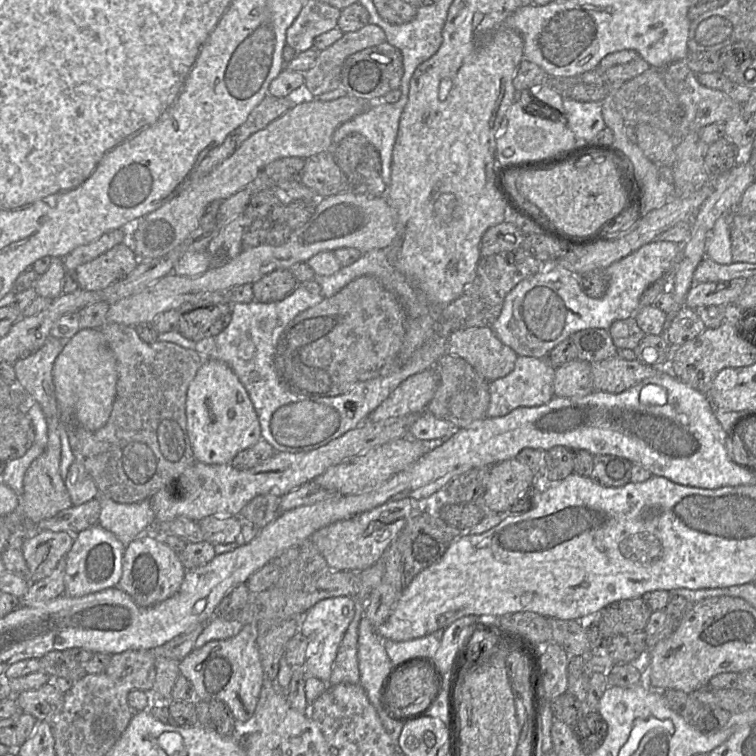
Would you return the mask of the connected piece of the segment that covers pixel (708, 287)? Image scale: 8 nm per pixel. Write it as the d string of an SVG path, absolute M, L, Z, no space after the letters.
M747 279L694 283L686 296L685 306L696 309L700 306L735 304Z

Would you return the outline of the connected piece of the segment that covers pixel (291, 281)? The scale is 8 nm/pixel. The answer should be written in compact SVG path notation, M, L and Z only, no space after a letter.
M277 269L252 284L254 301L261 303L278 302L297 288L299 282L290 269Z

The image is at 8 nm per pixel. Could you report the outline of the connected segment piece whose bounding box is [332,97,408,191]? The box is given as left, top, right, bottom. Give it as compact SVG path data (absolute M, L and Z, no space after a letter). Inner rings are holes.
M400 97L400 99L393 104L382 102L368 102L368 106L364 112L355 116L351 120L343 123L333 134L333 146L338 145L343 138L352 134L359 133L365 137L368 143L372 144L379 152L381 160L380 175L384 184L388 187L391 184L391 161L392 151L397 138L399 121L402 111L407 104L408 97Z

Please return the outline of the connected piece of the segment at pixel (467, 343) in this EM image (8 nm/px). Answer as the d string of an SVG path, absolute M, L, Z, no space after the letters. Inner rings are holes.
M491 327L452 332L446 339L446 352L463 358L488 382L508 375L518 357L497 338Z

